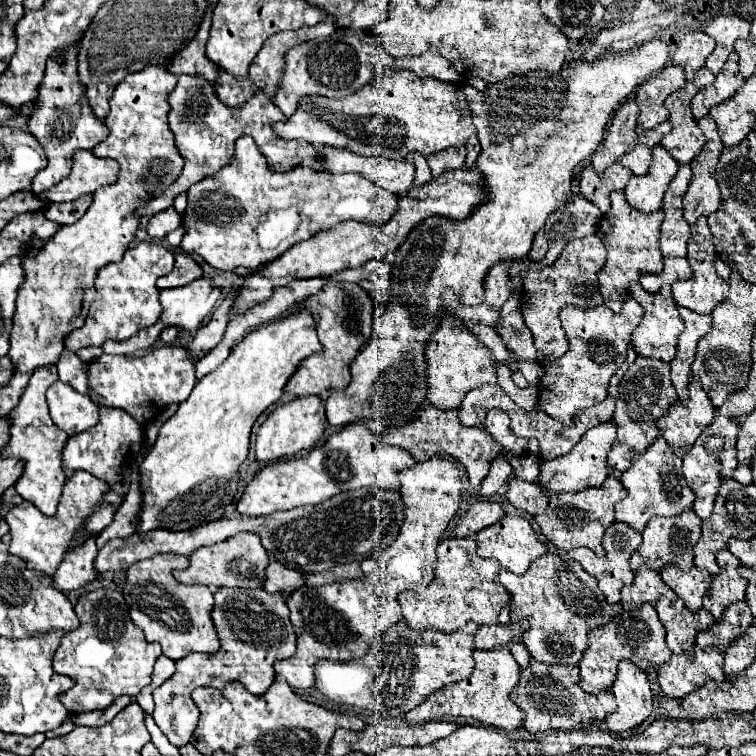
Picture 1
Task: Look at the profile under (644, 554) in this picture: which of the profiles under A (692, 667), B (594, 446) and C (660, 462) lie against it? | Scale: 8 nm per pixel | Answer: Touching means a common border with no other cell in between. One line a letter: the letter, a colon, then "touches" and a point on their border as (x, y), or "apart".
A: apart
B: apart
C: touches (664, 516)

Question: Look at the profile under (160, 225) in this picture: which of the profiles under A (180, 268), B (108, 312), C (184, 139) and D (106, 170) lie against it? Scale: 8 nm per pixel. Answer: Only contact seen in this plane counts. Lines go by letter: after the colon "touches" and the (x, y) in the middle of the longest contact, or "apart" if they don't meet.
A: apart
B: touches (157, 240)
C: touches (161, 210)
D: apart

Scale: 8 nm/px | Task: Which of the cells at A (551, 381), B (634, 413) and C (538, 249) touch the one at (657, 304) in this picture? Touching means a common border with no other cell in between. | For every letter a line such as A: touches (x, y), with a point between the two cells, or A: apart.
A: touches (642, 317)
B: touches (653, 358)
C: apart

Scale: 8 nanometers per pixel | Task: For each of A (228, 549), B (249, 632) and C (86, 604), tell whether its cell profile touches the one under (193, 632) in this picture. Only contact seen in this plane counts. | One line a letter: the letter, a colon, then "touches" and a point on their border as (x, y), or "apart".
A: touches (189, 584)
B: touches (215, 631)
C: touches (138, 626)

